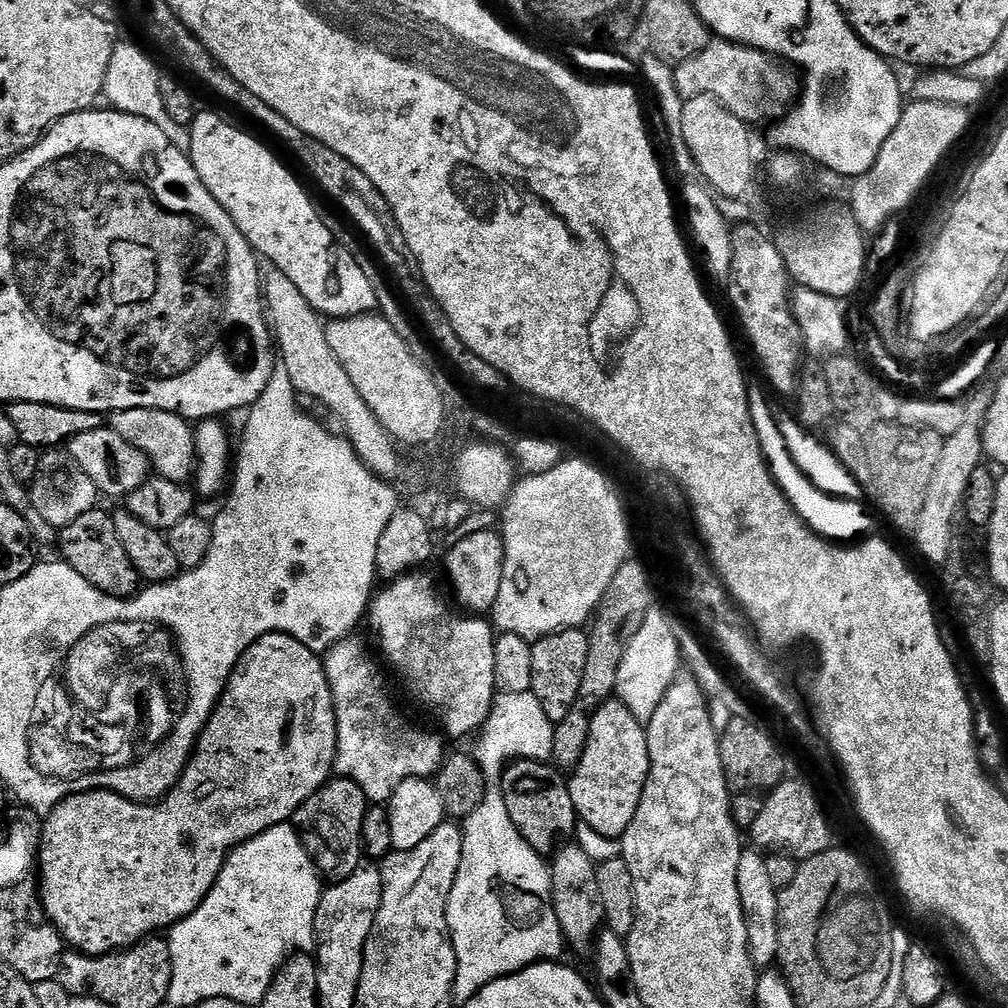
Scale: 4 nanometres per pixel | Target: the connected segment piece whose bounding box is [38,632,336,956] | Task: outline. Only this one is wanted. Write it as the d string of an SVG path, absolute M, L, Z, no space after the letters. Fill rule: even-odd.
M271 632L258 638L244 652L244 657L236 664L236 669L228 679L228 687L220 695L210 722L202 730L182 778L165 794L162 802L141 802L131 800L117 792L105 788L95 788L92 792L83 792L67 796L53 812L47 813L44 833L38 840L38 887L40 901L46 914L65 941L75 951L85 952L88 956L106 956L110 952L119 952L132 945L149 939L153 934L171 929L179 920L185 920L193 910L210 894L222 866L228 856L239 844L245 844L258 834L270 830L279 824L289 823L295 814L322 785L328 783L336 766L336 711L332 701L330 682L326 678L324 661L317 653L311 652L305 644L298 642L285 632Z

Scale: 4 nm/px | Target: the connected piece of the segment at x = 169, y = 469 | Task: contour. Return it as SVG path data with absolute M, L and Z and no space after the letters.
M135 408L111 413L110 426L126 442L138 446L142 454L148 456L148 463L157 477L175 484L187 485L196 471L196 438L194 428L189 421L170 410L154 410L153 408Z

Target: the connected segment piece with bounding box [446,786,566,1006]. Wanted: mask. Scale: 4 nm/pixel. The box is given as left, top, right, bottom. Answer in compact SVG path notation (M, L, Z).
M492 786L485 791L478 810L474 810L474 814L470 814L463 821L462 831L464 834L462 862L458 866L458 878L454 878L454 886L450 890L450 898L446 906L448 933L452 935L452 945L454 946L454 954L456 955L456 981L454 982L454 990L452 991L452 999L460 1006L463 1006L466 1002L470 1002L470 998L478 995L490 982L494 982L498 978L509 976L515 972L521 972L523 968L528 968L531 964L559 961L563 957L560 955L566 952L566 941L560 929L558 918L554 914L554 906L552 905L552 874L549 865L546 863L545 857L541 853L535 852L524 841L522 834L518 834L514 822L510 822L510 814L506 810L504 795L500 793L499 787Z

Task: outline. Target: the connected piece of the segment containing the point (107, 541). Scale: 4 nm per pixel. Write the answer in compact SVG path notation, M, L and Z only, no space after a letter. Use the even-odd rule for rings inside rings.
M95 510L83 514L72 525L67 525L59 533L58 545L63 563L69 564L86 582L93 584L111 596L129 597L136 595L142 587L142 581L134 562L130 562L130 554L126 554L118 530L114 530L114 522L106 511Z

